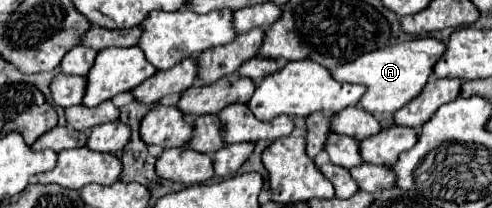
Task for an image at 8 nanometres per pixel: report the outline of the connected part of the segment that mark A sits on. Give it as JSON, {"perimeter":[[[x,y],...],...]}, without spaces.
{"perimeter":[[[421,37],[421,39],[411,39],[405,43],[395,43],[387,45],[377,51],[369,51],[367,55],[361,55],[359,59],[345,63],[343,67],[337,67],[331,71],[333,79],[343,81],[343,83],[359,83],[365,85],[367,91],[363,93],[359,107],[371,115],[377,113],[395,113],[399,111],[405,103],[409,103],[423,85],[427,83],[429,75],[433,73],[433,65],[437,63],[439,55],[443,55],[443,43],[433,39],[433,37]]]}

